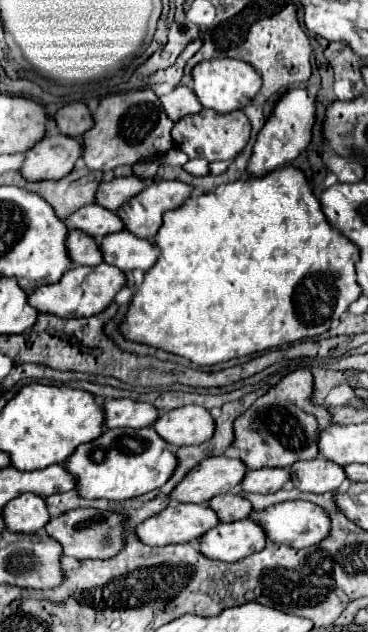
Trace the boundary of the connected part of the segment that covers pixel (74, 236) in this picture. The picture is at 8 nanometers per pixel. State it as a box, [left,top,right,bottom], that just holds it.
[68,228,104,266]

